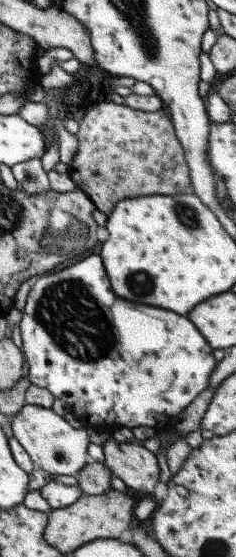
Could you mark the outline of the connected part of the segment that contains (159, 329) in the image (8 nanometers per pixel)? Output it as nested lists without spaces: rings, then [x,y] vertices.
[[[90,255],[90,257],[82,259],[80,263],[74,263],[74,265],[66,267],[58,273],[52,273],[52,275],[46,275],[46,277],[40,275],[38,281],[30,287],[18,329],[20,329],[20,337],[22,337],[22,353],[24,353],[24,359],[28,363],[28,381],[36,387],[46,389],[50,395],[62,399],[68,405],[68,409],[80,419],[80,423],[84,427],[88,425],[88,427],[104,431],[104,433],[108,433],[116,427],[126,427],[126,429],[146,427],[150,431],[156,431],[160,427],[160,423],[166,423],[174,417],[182,417],[184,409],[194,401],[194,397],[200,395],[200,391],[206,391],[208,377],[210,377],[212,369],[216,367],[216,359],[212,357],[212,349],[208,347],[204,337],[196,331],[196,327],[186,317],[180,317],[176,313],[170,313],[170,311],[164,311],[164,309],[154,309],[154,307],[148,307],[148,305],[136,305],[136,303],[130,303],[130,301],[116,297],[110,291],[108,279],[106,279],[104,269],[102,269],[100,255]]]

